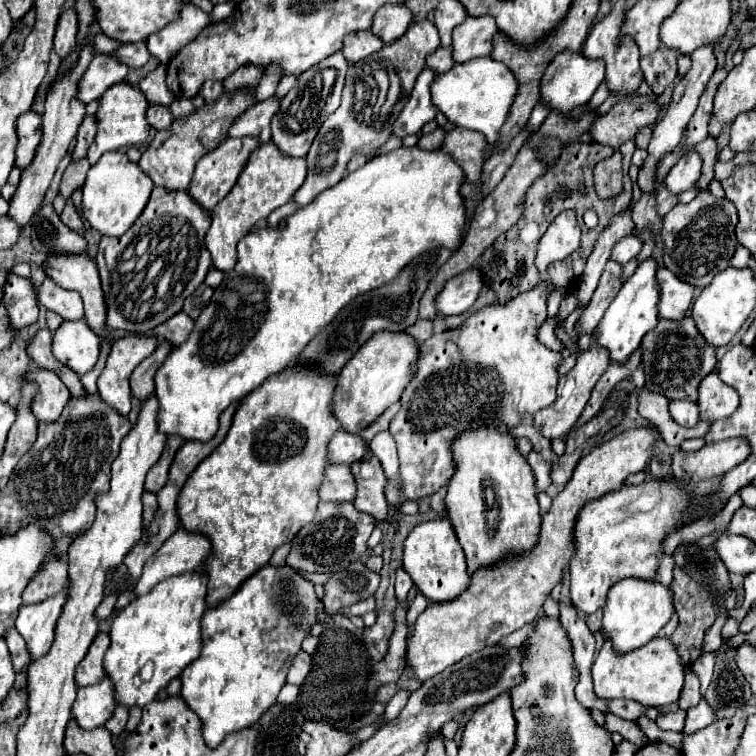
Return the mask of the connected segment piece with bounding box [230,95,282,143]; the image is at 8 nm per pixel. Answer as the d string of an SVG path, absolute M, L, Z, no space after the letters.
M272 95L266 101L260 101L252 109L248 109L244 115L240 115L240 119L234 121L230 129L230 137L250 135L250 137L258 137L260 143L268 143L272 137L270 121L272 121L272 115L276 115L276 111L280 109L280 103L282 99Z

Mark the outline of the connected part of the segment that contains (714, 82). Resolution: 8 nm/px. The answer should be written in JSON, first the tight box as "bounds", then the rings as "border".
{"bounds":[682,69,728,149],"border":[[[720,69],[720,71],[714,71],[712,79],[708,81],[708,87],[706,87],[706,91],[704,91],[702,97],[700,97],[698,109],[696,109],[696,113],[692,115],[690,123],[688,123],[686,141],[684,141],[682,149],[690,149],[690,147],[694,147],[696,143],[700,143],[700,141],[704,141],[704,139],[708,137],[708,119],[712,117],[714,95],[716,95],[718,85],[726,79],[726,75],[728,75],[728,71],[726,71],[726,69]]]}

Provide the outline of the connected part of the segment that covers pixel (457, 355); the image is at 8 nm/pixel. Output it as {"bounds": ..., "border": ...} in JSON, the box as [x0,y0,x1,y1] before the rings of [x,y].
{"bounds":[390,211,580,499],"border":[[[562,211],[538,243],[535,265],[540,279],[536,287],[508,303],[494,303],[472,313],[460,327],[432,335],[422,343],[418,371],[402,393],[402,407],[390,421],[390,433],[398,447],[402,499],[422,499],[444,487],[454,471],[452,443],[468,429],[496,425],[500,431],[514,429],[524,415],[550,407],[556,401],[562,353],[538,341],[538,329],[546,321],[548,283],[546,271],[552,261],[564,259],[580,245],[580,227],[574,211]]]}

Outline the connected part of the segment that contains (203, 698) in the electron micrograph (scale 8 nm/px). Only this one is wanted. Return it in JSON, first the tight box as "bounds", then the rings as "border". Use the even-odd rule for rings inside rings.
{"bounds":[180,563,324,747],"border":[[[270,563],[268,567],[256,571],[252,579],[246,579],[240,585],[240,591],[232,595],[232,599],[226,599],[220,607],[208,607],[202,617],[202,653],[180,675],[180,695],[188,703],[188,707],[192,707],[192,711],[196,711],[202,719],[204,739],[208,747],[216,747],[224,739],[224,735],[256,723],[266,713],[266,709],[276,703],[276,697],[286,683],[288,667],[292,667],[292,657],[302,651],[302,641],[310,637],[310,629],[318,623],[318,613],[322,609],[324,603],[322,599],[318,599],[314,583],[310,579],[306,579],[294,567],[276,567]],[[288,585],[294,585],[294,597]]]}

